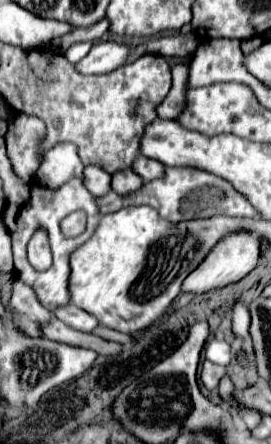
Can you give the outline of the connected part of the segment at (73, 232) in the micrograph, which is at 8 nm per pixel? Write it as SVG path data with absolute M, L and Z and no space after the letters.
M83 212L69 214L63 220L63 234L65 236L79 236L83 230L85 230L85 214Z

